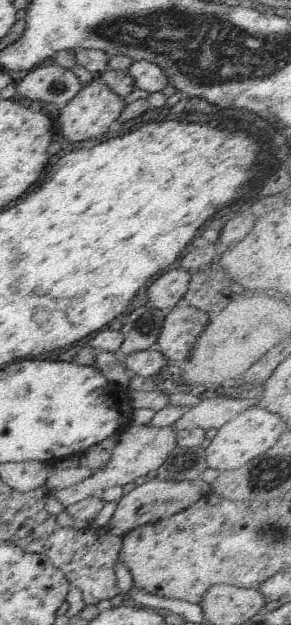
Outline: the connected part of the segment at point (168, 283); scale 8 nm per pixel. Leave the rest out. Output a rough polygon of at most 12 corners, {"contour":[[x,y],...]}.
{"contour":[[170,269],[148,287],[148,304],[169,311],[183,304],[192,275]]}

